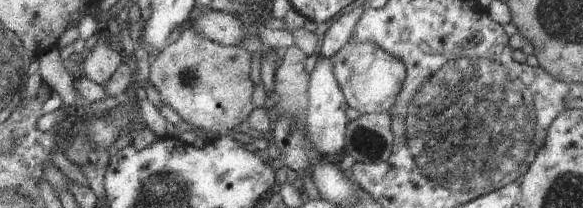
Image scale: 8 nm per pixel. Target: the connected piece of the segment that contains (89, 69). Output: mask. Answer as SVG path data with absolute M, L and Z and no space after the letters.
M99 43L81 64L82 75L104 86L123 63L119 47Z

